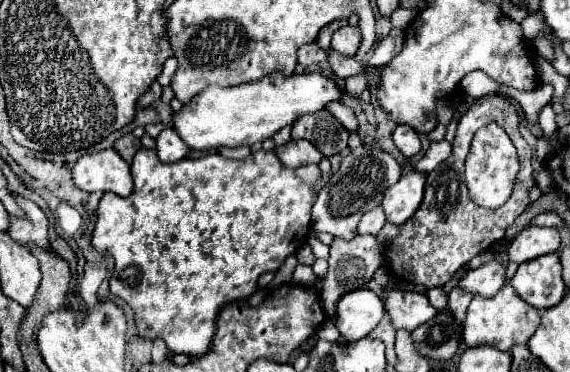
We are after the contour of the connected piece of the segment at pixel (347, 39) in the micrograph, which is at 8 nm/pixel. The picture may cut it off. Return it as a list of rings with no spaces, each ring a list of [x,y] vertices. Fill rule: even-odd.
[[[342,26],[334,32],[332,36],[332,48],[344,56],[354,56],[360,48],[362,42],[362,34],[358,30],[358,26]]]

